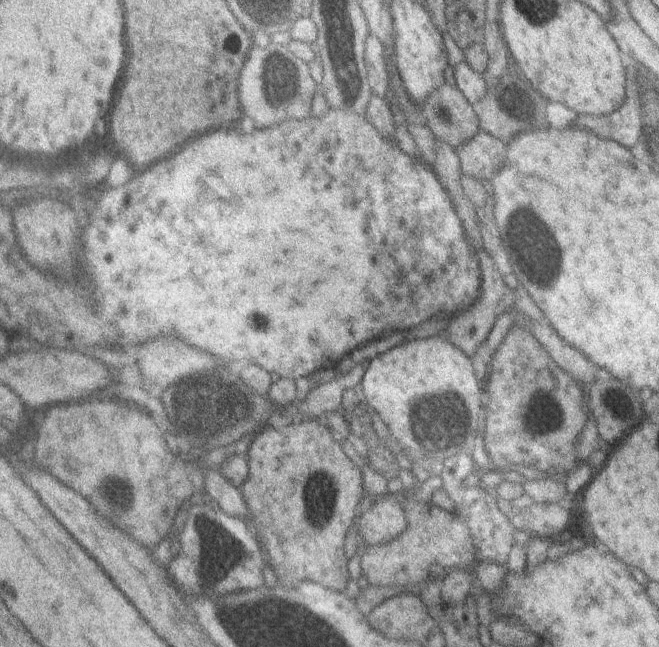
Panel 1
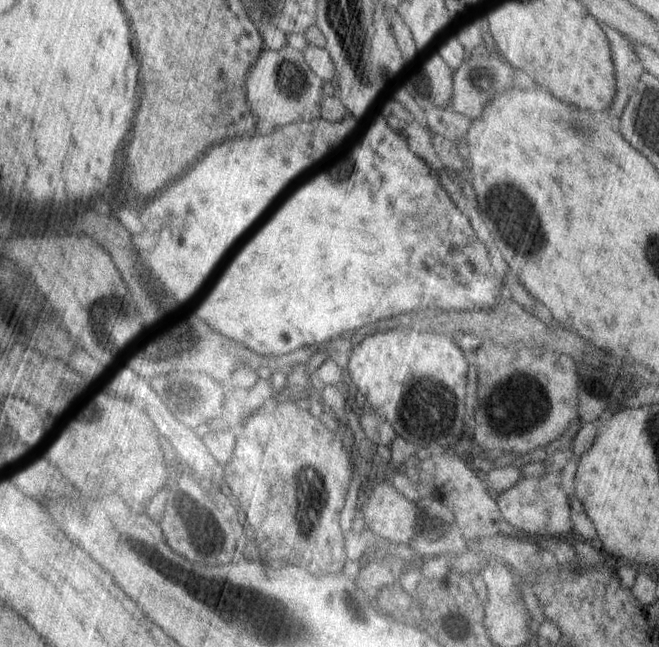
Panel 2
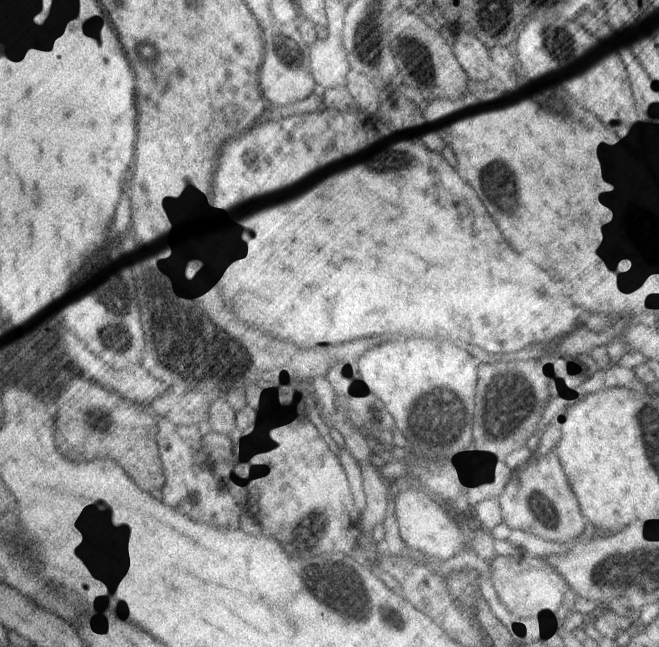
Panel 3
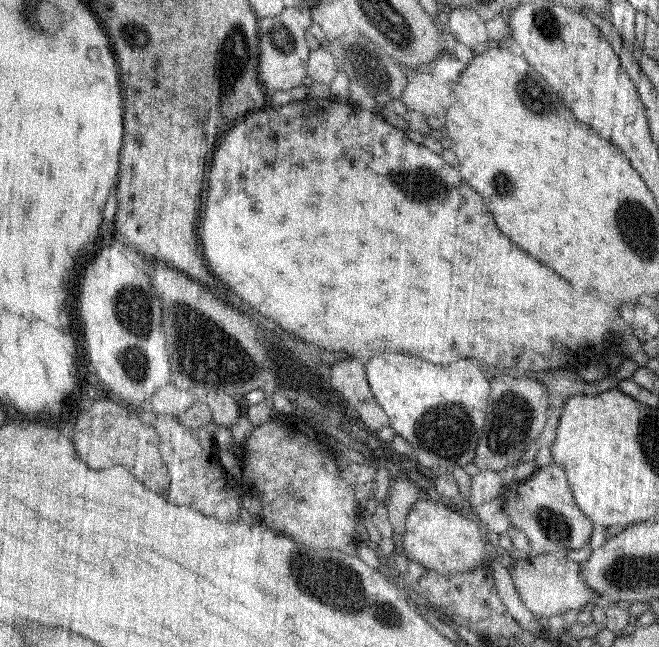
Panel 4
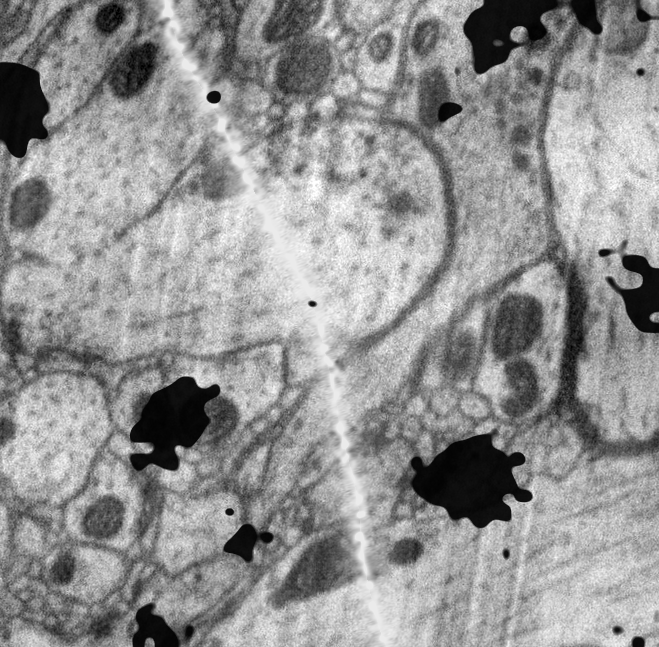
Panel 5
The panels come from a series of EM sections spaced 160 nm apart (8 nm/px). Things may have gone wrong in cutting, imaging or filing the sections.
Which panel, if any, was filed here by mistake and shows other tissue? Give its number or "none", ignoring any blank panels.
none

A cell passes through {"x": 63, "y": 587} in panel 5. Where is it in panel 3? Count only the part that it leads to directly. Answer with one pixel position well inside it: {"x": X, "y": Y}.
{"x": 527, "y": 586}

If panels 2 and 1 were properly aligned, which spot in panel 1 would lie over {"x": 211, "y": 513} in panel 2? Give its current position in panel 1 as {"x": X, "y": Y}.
{"x": 220, "y": 523}

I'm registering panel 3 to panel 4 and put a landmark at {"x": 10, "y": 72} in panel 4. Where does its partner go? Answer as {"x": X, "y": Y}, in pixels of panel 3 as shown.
{"x": 19, "y": 88}

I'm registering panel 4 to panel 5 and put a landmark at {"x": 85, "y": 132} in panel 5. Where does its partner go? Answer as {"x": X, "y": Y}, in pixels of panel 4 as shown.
{"x": 569, "y": 142}

